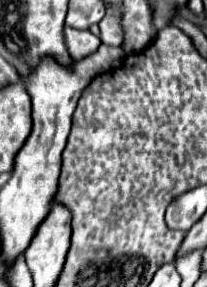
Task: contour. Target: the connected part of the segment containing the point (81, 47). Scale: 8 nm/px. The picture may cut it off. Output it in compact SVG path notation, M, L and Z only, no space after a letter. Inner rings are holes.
M65 28L65 40L67 40L71 56L75 56L75 58L91 56L101 44L101 40L95 34L91 34L89 30L81 32L81 30L73 30L73 28Z

